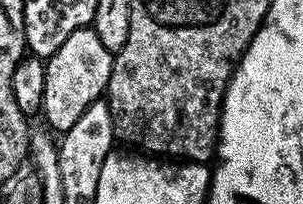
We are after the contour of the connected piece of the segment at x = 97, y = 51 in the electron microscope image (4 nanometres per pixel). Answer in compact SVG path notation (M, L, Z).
M93 27L72 31L72 35L64 39L60 51L53 53L45 62L44 95L40 110L41 116L46 116L45 124L55 134L68 132L82 112L105 94L113 66L114 54L104 47L104 43L100 43L100 35L96 35Z

